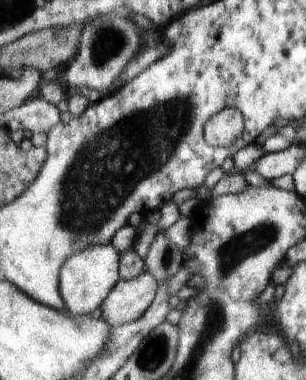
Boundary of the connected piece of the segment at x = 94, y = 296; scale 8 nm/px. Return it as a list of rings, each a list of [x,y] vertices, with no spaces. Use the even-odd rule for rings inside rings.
[[[108,243],[106,246],[98,246],[87,251],[77,253],[69,262],[62,267],[61,272],[61,293],[62,298],[66,301],[68,309],[76,317],[82,315],[92,315],[98,307],[102,308],[102,303],[113,292],[117,286],[118,279],[118,251]]]

